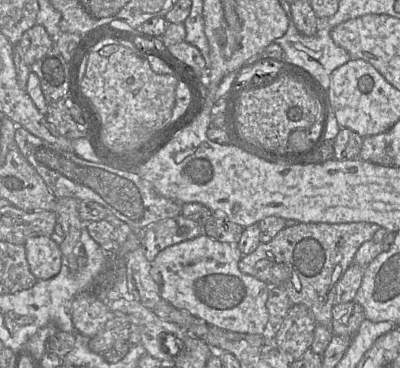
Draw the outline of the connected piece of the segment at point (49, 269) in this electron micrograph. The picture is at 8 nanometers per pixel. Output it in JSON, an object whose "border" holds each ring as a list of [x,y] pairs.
{"border":[[[31,237],[24,246],[30,271],[37,280],[53,278],[60,272],[62,253],[56,238]]]}

